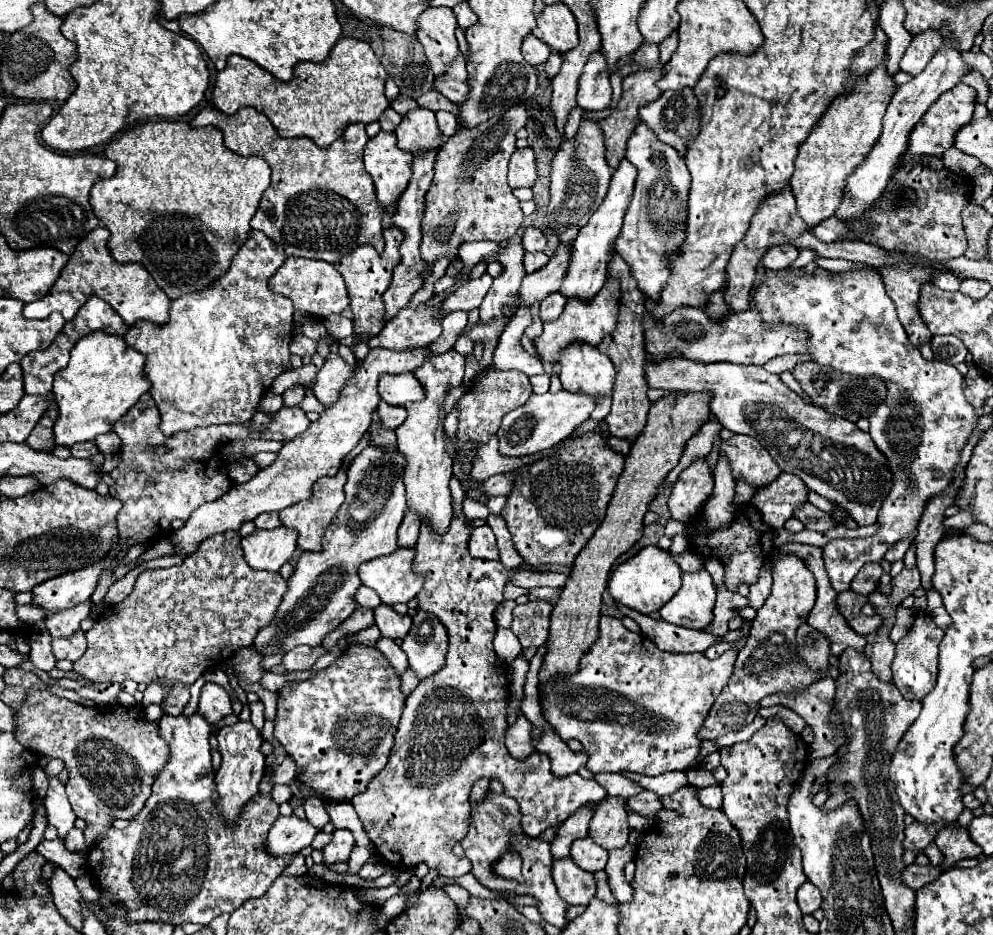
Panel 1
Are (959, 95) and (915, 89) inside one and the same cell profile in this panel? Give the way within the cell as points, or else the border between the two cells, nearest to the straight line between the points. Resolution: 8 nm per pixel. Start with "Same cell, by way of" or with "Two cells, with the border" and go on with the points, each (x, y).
Two cells, with the border (908, 143), (914, 126), (920, 123), (922, 116), (926, 114), (928, 108), (944, 92), (951, 90), (956, 84), (961, 83)

